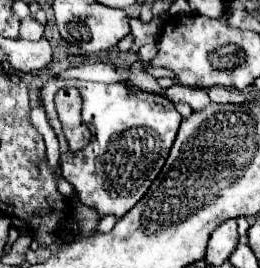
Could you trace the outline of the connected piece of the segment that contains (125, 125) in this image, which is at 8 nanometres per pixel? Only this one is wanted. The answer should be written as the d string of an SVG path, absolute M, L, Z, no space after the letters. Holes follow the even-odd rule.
M51 78L43 86L41 96L49 124L55 130L61 146L61 174L67 182L73 184L79 202L93 208L101 218L107 214L113 214L117 218L127 214L145 196L145 192L161 172L173 146L181 124L181 114L175 110L173 102L159 94L141 92L139 88L133 88L129 84L103 84L63 78ZM65 86L75 86L81 92L82 119L93 132L89 144L93 152L69 152L67 148L67 140L63 138L63 130L53 108L53 94L57 92L57 88Z

